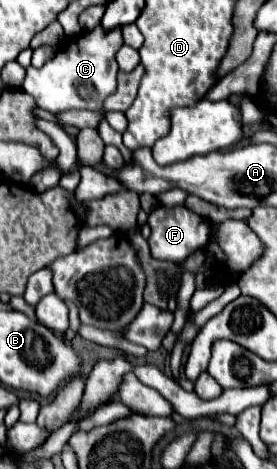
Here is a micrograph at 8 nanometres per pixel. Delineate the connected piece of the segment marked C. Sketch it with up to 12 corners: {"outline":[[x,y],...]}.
{"outline":[[122,29],[68,37],[22,89],[50,111],[102,111]]}

